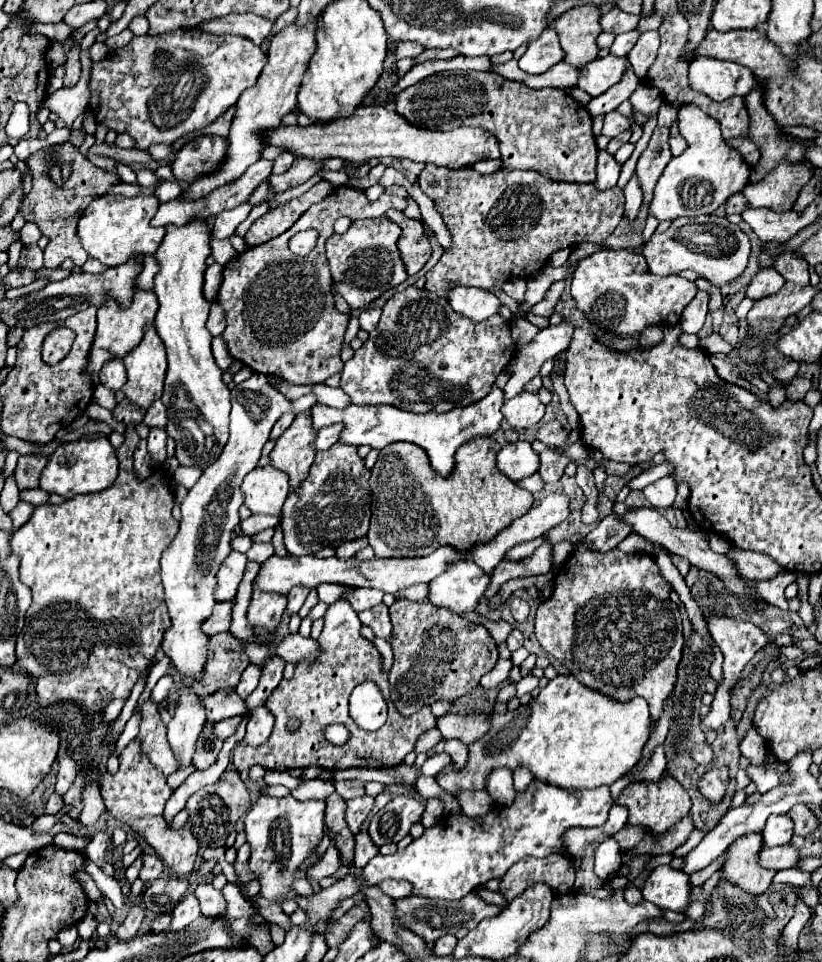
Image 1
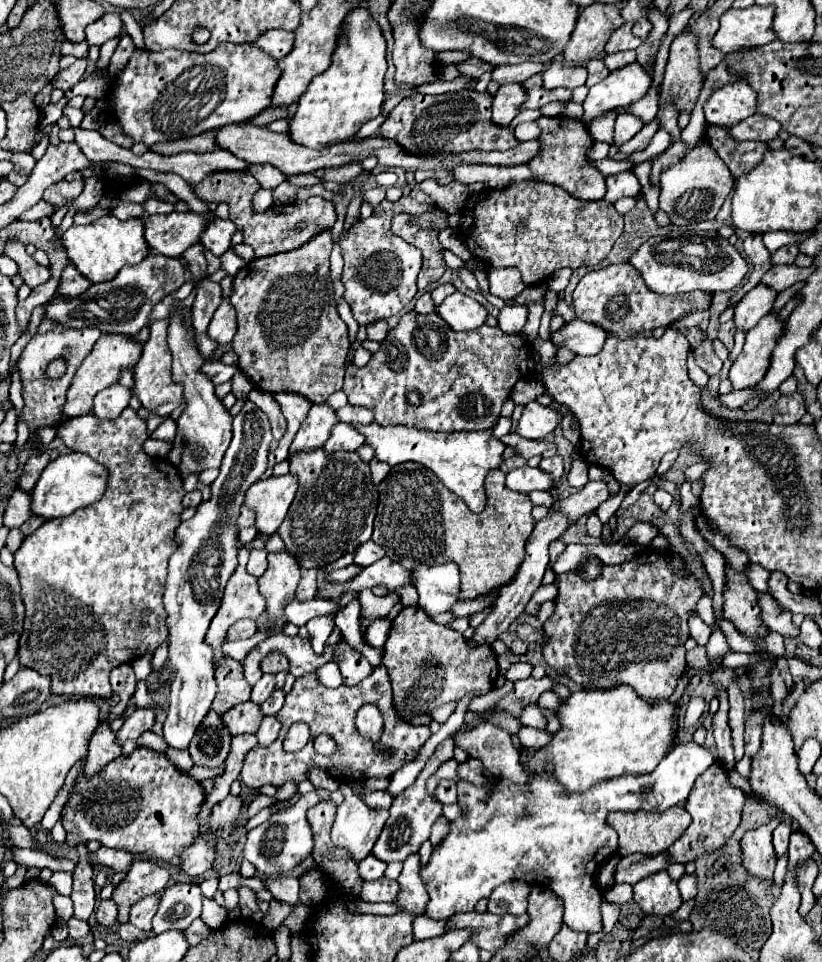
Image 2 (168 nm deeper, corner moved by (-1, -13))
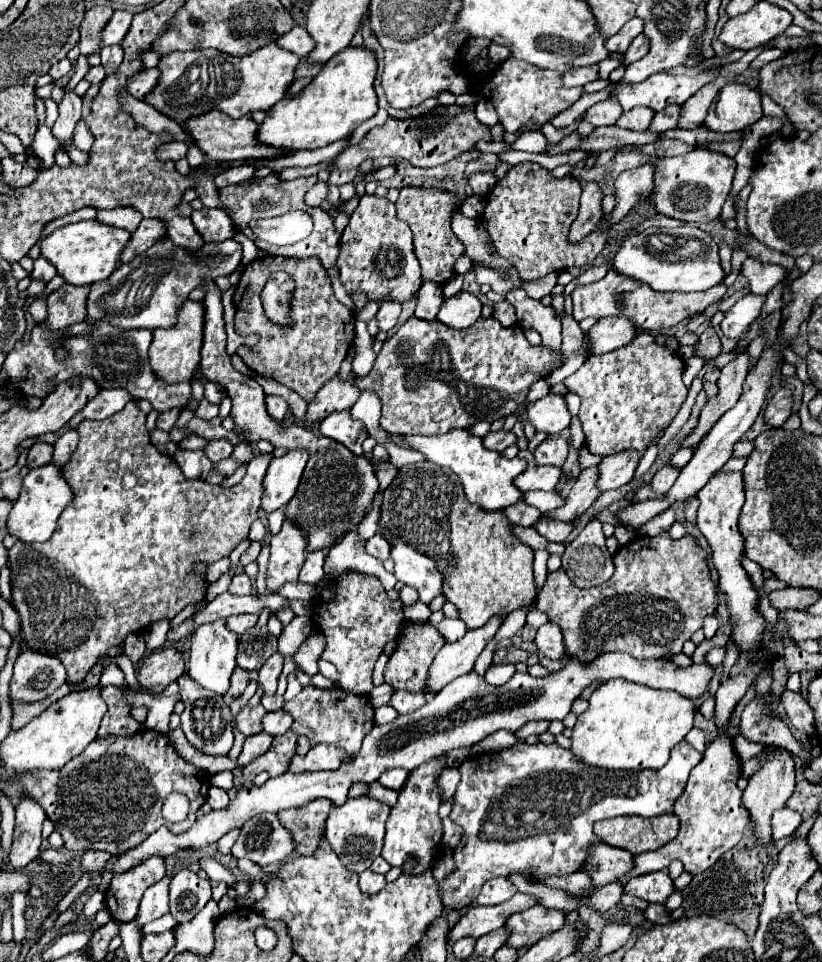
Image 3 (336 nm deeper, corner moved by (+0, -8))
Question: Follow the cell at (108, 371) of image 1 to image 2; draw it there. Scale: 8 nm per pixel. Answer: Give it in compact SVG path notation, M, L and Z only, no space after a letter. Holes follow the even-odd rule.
M114 384L106 390L102 390L100 394L96 394L94 398L94 414L102 420L106 418L116 418L126 406L128 406L128 400L132 398L132 390L128 390L126 386L120 386L120 384Z

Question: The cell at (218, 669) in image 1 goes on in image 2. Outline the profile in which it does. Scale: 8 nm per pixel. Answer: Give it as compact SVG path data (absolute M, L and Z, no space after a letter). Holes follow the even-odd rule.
M226 656L224 662L220 662L220 666L216 668L216 682L218 694L212 702L212 710L216 710L216 714L224 714L232 706L250 700L252 686L246 682L242 664L238 660Z

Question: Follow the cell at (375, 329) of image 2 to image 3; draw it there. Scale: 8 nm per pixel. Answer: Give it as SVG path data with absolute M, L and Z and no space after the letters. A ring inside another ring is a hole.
M385 301L381 303L381 309L377 313L377 321L379 321L379 329L381 331L389 331L395 327L397 319L399 319L399 313L401 313L401 305L395 303L395 301Z

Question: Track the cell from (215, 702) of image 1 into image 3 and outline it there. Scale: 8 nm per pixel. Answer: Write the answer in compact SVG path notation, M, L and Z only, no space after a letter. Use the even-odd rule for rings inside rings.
M257 705L253 709L245 709L237 715L237 727L241 733L245 733L247 737L249 735L257 735L263 731L263 725L261 725L261 719L267 711L263 709L263 705Z

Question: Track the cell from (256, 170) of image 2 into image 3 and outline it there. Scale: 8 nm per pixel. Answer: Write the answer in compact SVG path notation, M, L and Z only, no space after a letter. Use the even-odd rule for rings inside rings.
M243 165L243 167L231 167L229 171L225 171L225 173L217 175L213 183L215 183L215 187L217 187L217 189L227 187L227 185L237 185L237 183L247 181L247 179L253 175L253 171L255 171L255 167L251 167L251 165Z

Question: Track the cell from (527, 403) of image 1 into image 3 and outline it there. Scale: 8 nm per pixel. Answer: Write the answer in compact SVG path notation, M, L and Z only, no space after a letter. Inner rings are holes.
M547 395L527 407L525 419L529 419L537 431L555 435L569 427L571 415L563 395Z

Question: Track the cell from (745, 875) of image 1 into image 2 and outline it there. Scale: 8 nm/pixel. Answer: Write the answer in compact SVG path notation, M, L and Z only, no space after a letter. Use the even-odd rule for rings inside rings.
M772 818L766 826L748 830L742 836L742 866L748 874L756 878L772 878L776 854L772 846L772 830L780 824L778 818Z

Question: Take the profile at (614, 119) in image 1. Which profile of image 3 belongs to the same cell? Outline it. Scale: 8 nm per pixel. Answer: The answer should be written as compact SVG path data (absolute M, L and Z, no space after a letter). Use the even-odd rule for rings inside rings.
M633 107L631 111L625 111L625 113L619 117L617 125L623 127L623 129L631 129L631 131L645 131L645 129L649 129L653 115L655 115L653 109Z

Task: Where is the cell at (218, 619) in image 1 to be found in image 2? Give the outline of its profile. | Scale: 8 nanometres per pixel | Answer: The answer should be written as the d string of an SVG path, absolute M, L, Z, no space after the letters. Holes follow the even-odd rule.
M238 620L228 630L228 640L244 640L256 634L256 622L254 620Z

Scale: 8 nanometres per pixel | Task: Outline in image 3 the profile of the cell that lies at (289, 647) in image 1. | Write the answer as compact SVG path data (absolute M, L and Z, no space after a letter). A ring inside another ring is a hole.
M251 627L239 635L237 667L259 671L273 653L277 653L277 637L271 635L267 627Z

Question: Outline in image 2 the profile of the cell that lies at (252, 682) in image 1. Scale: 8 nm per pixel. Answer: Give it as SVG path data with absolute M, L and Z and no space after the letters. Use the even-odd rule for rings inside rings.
M264 674L254 686L252 686L252 696L250 700L254 704L262 704L266 698L270 698L270 694L274 692L276 684L274 684L274 676L272 674Z

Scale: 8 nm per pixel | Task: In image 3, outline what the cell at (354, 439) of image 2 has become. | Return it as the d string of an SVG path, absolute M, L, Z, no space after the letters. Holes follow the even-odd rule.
M349 409L339 411L339 413L331 413L329 417L325 417L321 421L319 433L325 435L325 437L329 437L329 439L335 439L337 443L343 443L357 457L363 455L361 443L369 437L365 425L361 421L351 419Z

